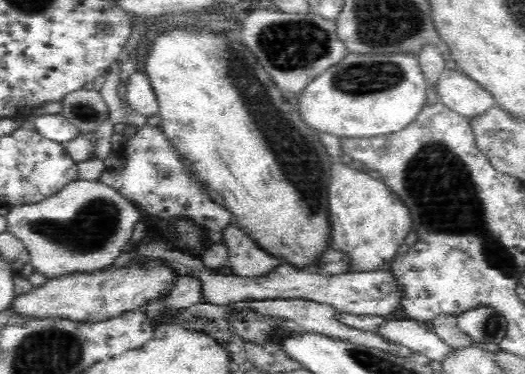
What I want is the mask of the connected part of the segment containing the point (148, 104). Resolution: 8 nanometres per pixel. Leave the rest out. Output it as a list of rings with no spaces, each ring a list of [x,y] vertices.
[[[139,71],[128,79],[126,85],[126,98],[129,105],[145,117],[159,116],[159,102],[151,80],[143,72]]]

